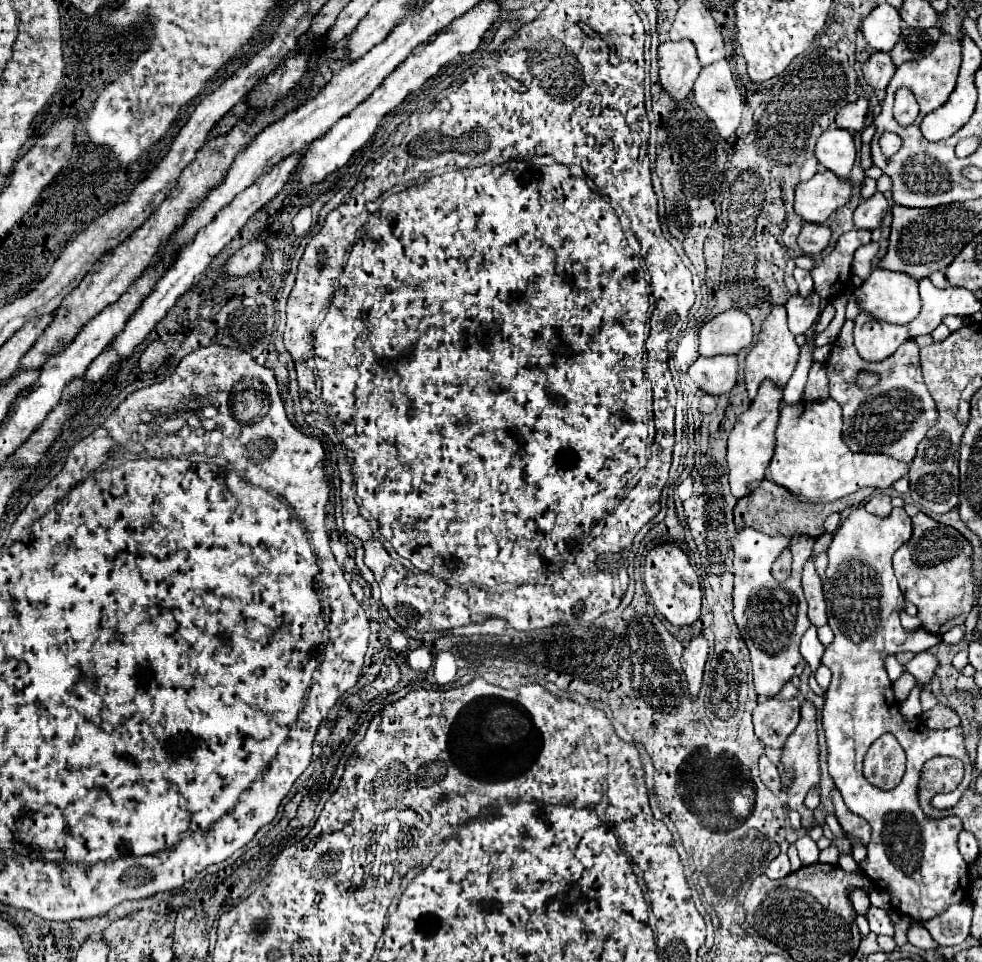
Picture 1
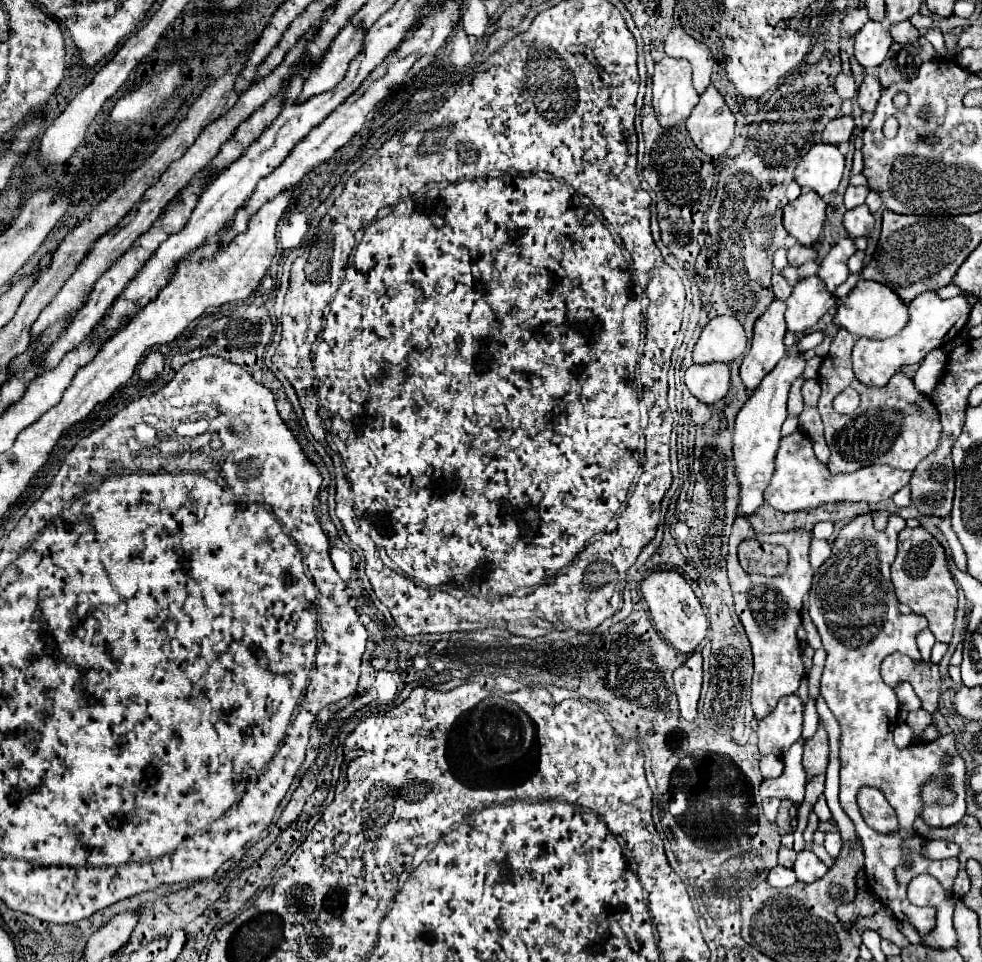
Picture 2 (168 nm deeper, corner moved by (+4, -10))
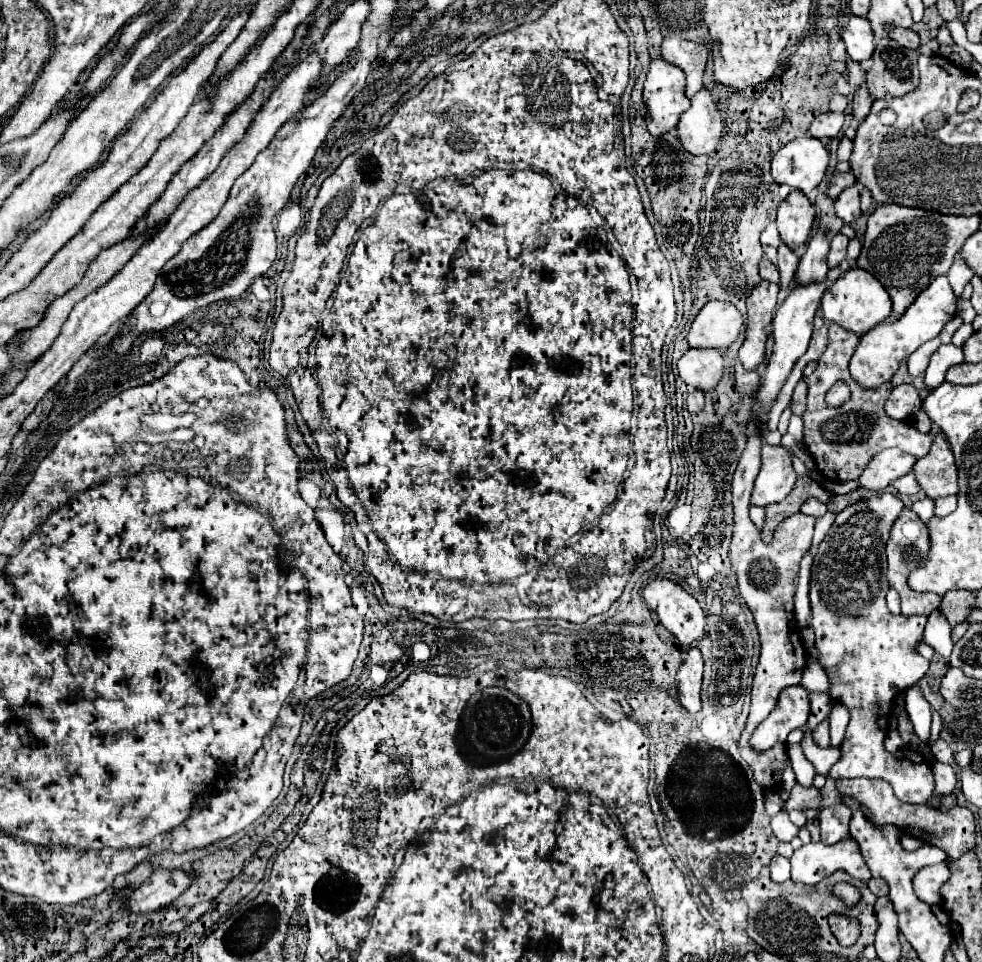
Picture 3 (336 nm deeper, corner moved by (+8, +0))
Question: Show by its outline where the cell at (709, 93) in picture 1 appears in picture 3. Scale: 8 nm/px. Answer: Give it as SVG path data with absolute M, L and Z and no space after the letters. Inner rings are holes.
M700 90L690 98L690 108L680 116L678 138L694 156L710 154L722 136L722 118L708 90Z

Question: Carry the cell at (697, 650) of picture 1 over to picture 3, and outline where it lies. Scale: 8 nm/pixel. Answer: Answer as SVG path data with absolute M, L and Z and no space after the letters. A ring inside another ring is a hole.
M698 648L688 650L684 664L676 674L678 700L688 712L698 712L702 708L702 700L700 700L702 670L704 670L704 662L702 662L700 650Z

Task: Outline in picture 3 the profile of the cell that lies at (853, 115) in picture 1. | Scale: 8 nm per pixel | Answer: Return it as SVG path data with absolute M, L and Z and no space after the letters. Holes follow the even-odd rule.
M826 112L814 118L808 134L812 138L836 138L838 132L842 130L842 124L844 124L844 114Z

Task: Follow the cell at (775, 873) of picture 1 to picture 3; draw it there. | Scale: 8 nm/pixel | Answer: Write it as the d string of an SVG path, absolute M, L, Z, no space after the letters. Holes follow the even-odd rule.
M774 856L770 862L770 872L772 872L774 882L790 880L790 860L784 856Z

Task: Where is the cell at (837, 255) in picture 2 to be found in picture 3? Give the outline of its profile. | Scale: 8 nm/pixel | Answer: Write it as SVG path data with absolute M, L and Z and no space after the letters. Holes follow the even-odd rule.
M836 234L830 244L830 254L828 254L828 266L834 268L842 260L846 260L846 248L848 248L848 238L844 234Z

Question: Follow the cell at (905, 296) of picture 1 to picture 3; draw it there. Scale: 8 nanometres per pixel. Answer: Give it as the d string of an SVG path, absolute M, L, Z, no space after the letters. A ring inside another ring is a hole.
M854 266L842 278L838 278L834 284L828 286L828 290L822 296L820 308L822 308L824 320L836 322L844 330L850 330L850 332L856 332L862 336L870 328L878 326L880 322L884 322L890 316L892 302L890 302L888 292L884 290L884 286L870 272Z

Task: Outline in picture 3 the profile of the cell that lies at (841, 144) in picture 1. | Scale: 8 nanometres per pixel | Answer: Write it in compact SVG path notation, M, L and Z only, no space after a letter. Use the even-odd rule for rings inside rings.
M800 136L774 154L772 178L776 184L786 184L808 194L822 182L828 160L828 150L820 140Z

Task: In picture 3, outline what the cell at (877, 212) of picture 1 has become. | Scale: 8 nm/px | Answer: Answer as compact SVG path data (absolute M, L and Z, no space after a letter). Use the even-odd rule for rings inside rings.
M850 186L846 188L838 198L836 198L836 214L838 218L842 218L846 224L858 220L862 216L860 212L860 196L858 196L858 188Z

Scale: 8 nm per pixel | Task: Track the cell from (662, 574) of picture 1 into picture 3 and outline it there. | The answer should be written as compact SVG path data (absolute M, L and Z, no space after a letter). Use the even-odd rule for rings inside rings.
M652 580L644 588L646 604L658 614L658 620L668 628L678 642L688 648L706 634L706 614L680 584L670 580Z

